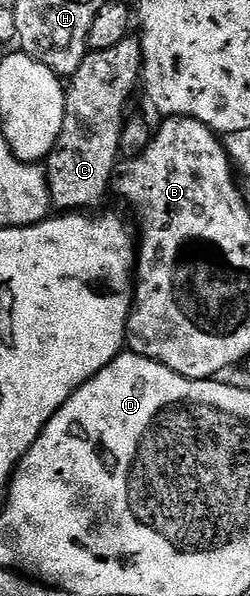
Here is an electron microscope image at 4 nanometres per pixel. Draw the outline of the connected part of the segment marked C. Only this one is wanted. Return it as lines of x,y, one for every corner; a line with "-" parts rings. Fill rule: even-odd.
129,35
113,48
89,51
67,80
62,133
58,133
58,141
46,160
48,192
57,212
91,212
113,190
116,169
122,159
120,142
129,114
128,102
138,91
143,65
139,38

